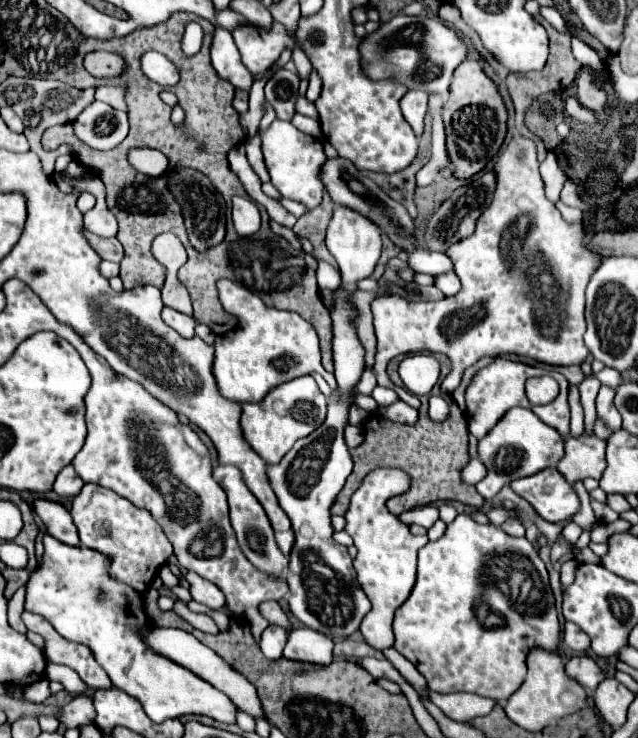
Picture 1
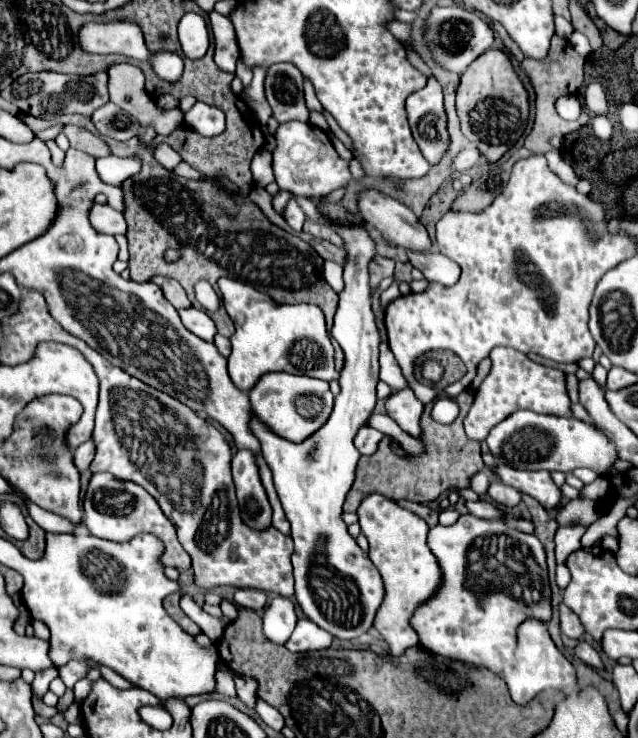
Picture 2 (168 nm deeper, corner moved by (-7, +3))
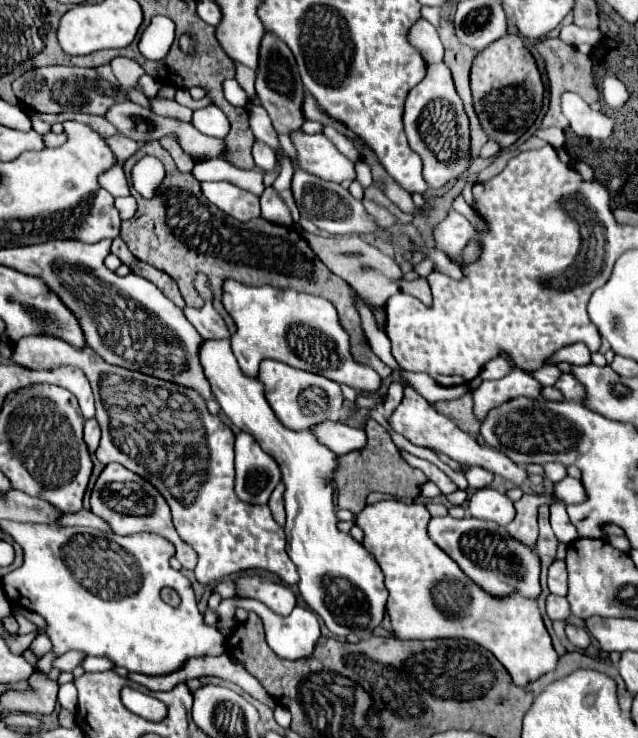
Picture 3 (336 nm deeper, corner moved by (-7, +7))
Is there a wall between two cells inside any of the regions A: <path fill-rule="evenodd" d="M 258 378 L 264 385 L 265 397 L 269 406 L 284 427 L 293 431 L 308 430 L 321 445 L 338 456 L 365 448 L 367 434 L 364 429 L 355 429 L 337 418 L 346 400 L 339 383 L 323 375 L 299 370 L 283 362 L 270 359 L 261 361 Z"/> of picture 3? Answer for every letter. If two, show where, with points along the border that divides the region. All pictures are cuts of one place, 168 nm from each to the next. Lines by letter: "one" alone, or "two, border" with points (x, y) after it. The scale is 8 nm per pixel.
A: two, border (336, 418), (332, 417), (322, 420), (308, 430)

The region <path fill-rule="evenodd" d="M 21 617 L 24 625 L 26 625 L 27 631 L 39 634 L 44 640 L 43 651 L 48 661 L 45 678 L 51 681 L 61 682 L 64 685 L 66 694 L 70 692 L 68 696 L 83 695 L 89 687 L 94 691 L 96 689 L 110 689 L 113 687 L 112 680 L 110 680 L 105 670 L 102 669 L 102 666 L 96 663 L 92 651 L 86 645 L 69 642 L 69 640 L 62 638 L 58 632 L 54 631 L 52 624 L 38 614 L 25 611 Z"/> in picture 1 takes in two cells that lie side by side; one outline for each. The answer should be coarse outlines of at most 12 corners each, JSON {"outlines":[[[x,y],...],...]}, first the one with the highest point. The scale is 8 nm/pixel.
{"outlines":[[[25,611],[27,631],[43,638],[48,662],[72,668],[94,691],[113,687],[86,645],[62,638]],[[48,662],[45,678],[61,682],[70,697],[89,688],[72,668]]]}

